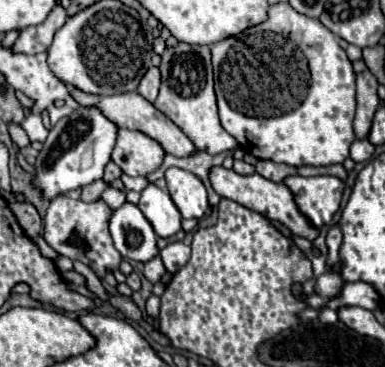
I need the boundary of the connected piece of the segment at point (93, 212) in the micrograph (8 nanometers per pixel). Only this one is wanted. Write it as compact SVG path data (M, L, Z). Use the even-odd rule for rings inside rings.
M59 195L51 201L47 215L45 215L45 229L43 229L43 237L45 241L59 253L65 255L69 259L79 259L83 263L87 263L99 279L103 279L103 275L107 273L107 269L115 271L121 263L121 255L119 251L113 247L111 243L111 235L107 231L107 219L111 215L111 209L107 207L105 201L97 199L91 203L85 203L81 199L69 199L65 195ZM73 241L79 241L77 245Z

